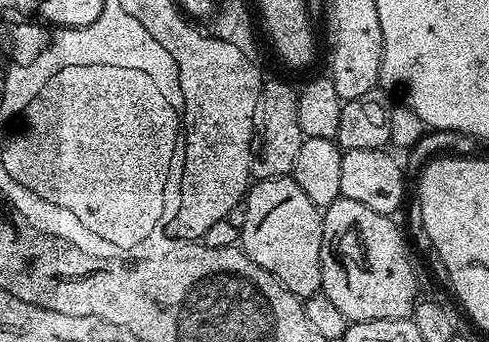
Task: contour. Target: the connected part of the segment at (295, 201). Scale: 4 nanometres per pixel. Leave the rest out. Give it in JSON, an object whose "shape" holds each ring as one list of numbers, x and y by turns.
{"shape":[[292,176,272,177,266,181,257,181,250,188,244,202,245,222,239,225,239,245,245,254,259,267,271,271,275,279,287,287,297,297,316,297,321,293,321,248,323,247,323,213,307,195,303,195,303,187,295,183]]}

